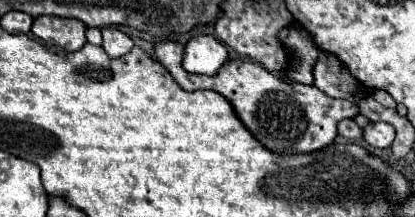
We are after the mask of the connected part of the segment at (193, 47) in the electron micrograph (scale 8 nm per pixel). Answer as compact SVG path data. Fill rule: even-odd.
M196 35L184 47L182 67L188 73L214 75L226 59L228 59L228 51L216 37Z

